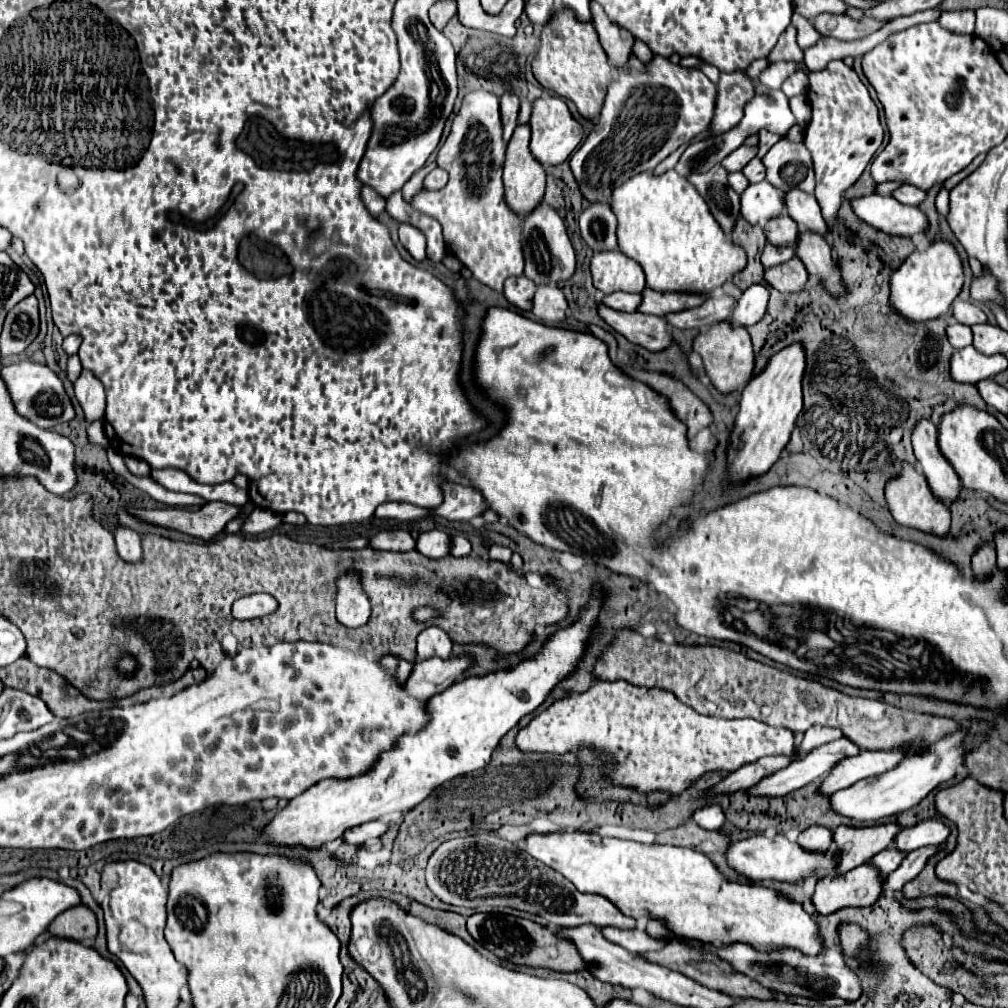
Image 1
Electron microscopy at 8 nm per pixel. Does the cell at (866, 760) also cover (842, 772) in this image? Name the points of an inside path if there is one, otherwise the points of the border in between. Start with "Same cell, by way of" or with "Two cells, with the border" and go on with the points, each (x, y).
Same cell, by way of (854, 770)

